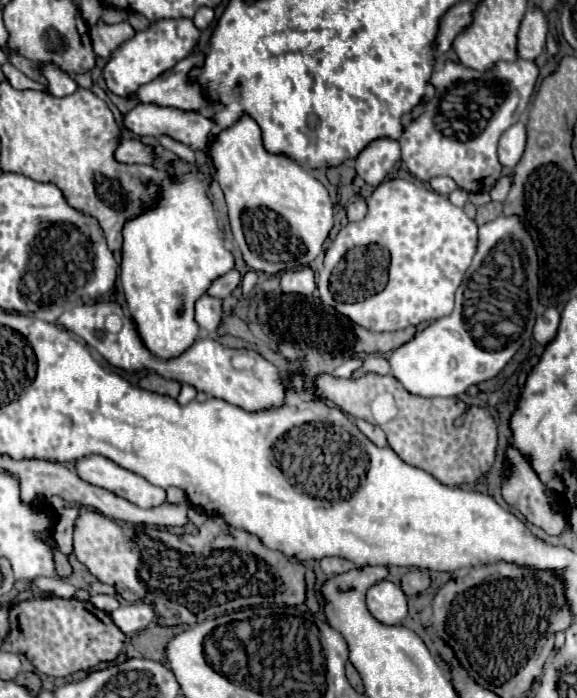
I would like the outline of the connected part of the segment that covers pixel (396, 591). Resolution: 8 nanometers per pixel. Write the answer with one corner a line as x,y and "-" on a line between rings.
386,579
366,591
366,605
368,611
384,625
398,625
408,613
402,589

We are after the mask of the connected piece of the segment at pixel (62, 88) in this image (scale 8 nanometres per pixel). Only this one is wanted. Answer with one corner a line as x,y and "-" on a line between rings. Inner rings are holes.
44,65
42,71
44,71
46,79
48,79
48,93
52,93
54,97
72,95
78,89
76,81
68,73
64,73
60,67
56,67
56,65

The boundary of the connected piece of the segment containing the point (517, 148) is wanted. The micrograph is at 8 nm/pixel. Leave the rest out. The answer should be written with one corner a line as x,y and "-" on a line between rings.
518,121
516,125
512,125
510,129
502,133
500,143
498,143
498,161
506,169
516,167
516,163
520,161
524,153
524,147
526,147
526,127
524,123

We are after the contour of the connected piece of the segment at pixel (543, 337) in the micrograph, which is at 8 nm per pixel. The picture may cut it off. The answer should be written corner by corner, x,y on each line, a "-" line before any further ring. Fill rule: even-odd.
548,307
538,319
536,319
536,325
534,325
534,339
542,345
550,343
556,335
556,329
558,329
558,323
560,323
560,313
556,307

